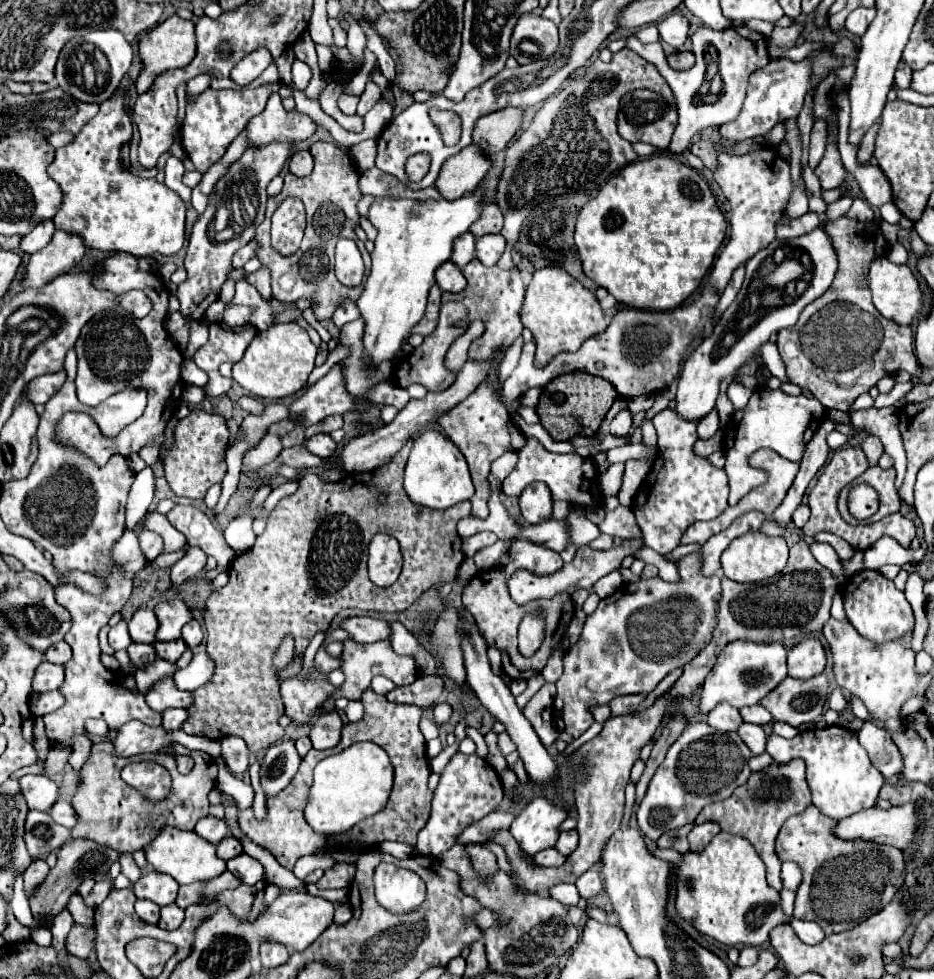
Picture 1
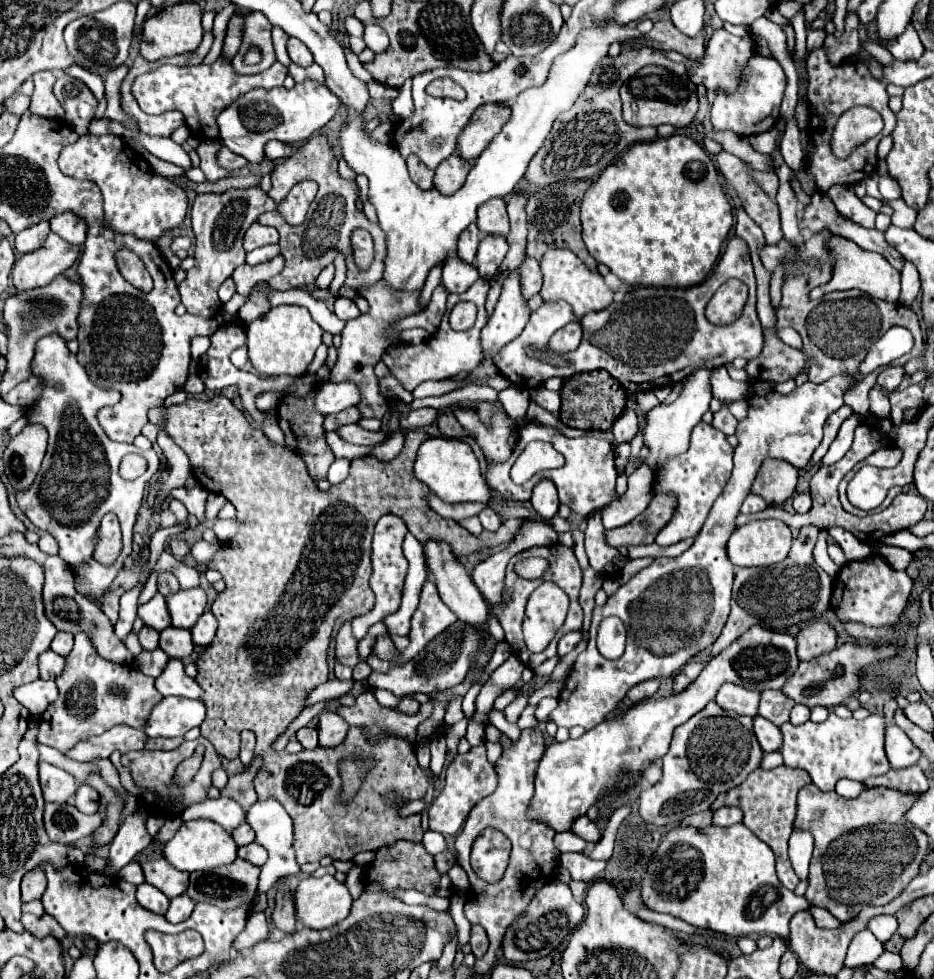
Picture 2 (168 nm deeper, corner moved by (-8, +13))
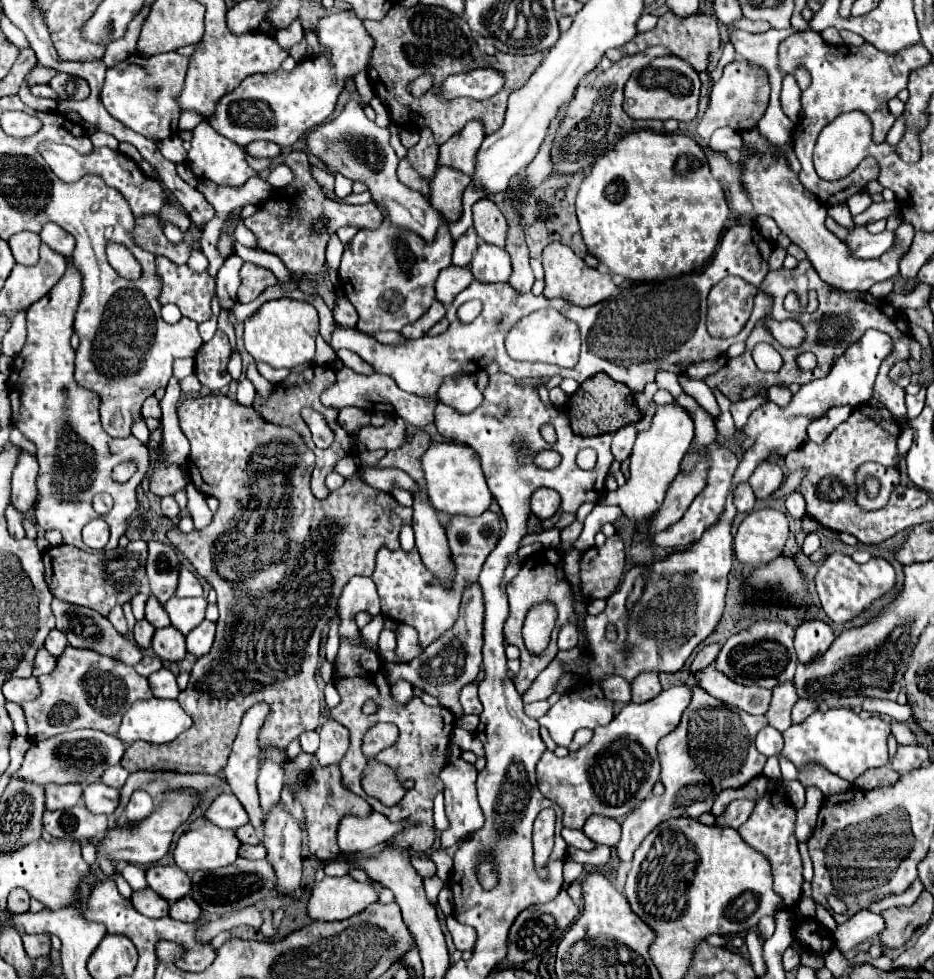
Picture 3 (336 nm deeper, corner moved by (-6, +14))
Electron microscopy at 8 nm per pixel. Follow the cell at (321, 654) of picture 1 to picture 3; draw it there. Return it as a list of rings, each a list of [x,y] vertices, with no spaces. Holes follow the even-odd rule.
[[[377,614],[377,616],[373,616],[373,620],[371,620],[365,628],[361,628],[361,638],[363,638],[363,642],[365,642],[367,646],[373,646],[375,650],[379,650],[379,648],[377,648],[377,642],[379,642],[379,634],[381,634],[381,630],[383,630],[383,620],[385,620],[385,616],[383,616],[383,614]]]

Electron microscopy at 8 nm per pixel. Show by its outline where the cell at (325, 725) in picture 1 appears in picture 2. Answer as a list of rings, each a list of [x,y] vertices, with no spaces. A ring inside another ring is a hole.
[[[325,711],[319,715],[317,731],[319,731],[319,745],[321,747],[337,747],[345,741],[349,725],[337,713]]]

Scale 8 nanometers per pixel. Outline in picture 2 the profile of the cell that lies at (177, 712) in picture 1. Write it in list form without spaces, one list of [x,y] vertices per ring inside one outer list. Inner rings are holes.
[[[163,697],[143,727],[147,737],[183,737],[189,729],[199,727],[205,719],[205,705],[199,699]]]

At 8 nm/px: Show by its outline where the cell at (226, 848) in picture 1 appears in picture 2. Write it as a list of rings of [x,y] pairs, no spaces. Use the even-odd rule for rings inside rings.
[[[241,823],[235,831],[233,831],[233,839],[237,845],[249,845],[255,841],[255,831],[247,825],[247,823]]]

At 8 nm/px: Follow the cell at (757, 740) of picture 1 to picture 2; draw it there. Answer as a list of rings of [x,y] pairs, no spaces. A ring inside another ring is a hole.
[[[755,717],[755,735],[759,739],[759,745],[765,753],[771,753],[771,751],[779,751],[781,745],[783,745],[783,737],[781,737],[781,731],[777,725],[773,725],[771,721],[763,719],[763,717]]]

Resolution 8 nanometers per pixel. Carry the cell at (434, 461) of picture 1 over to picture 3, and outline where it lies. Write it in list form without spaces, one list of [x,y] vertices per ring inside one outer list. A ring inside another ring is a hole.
[[[437,442],[427,448],[421,456],[421,468],[427,480],[427,494],[435,510],[447,514],[465,514],[465,516],[479,516],[483,514],[493,496],[487,488],[485,476],[481,472],[481,464],[473,448],[457,442]]]

